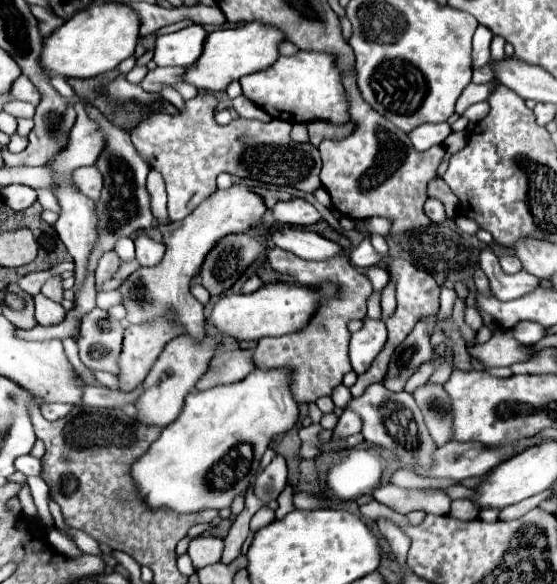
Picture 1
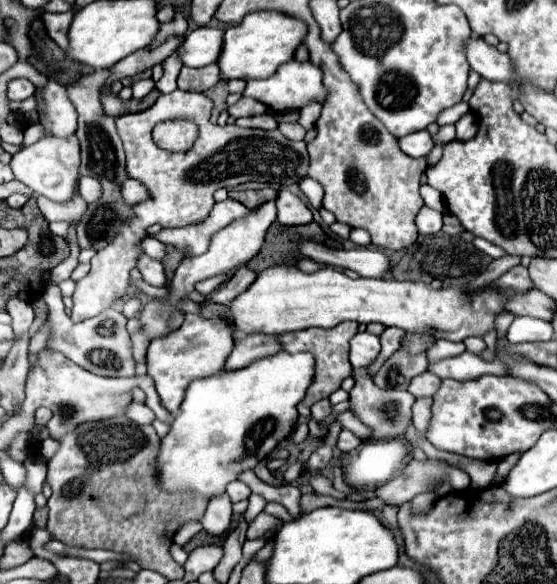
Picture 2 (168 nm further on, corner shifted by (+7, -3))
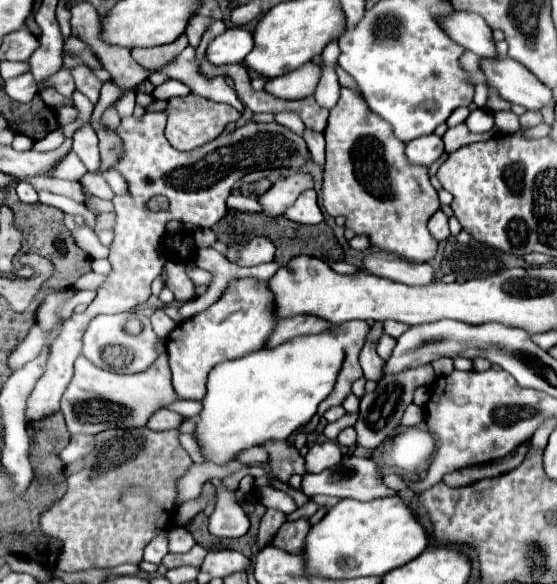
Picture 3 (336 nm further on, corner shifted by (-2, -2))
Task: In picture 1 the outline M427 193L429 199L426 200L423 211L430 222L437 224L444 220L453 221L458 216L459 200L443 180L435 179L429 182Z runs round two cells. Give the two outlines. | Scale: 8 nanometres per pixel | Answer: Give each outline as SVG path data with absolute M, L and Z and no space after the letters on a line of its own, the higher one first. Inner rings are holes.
M435 179L429 182L427 193L429 198L438 199L444 205L447 220L453 221L458 216L459 200L443 180Z
M429 198L426 200L423 211L430 219L430 222L434 222L434 224L443 223L444 220L447 220L445 207L438 199Z

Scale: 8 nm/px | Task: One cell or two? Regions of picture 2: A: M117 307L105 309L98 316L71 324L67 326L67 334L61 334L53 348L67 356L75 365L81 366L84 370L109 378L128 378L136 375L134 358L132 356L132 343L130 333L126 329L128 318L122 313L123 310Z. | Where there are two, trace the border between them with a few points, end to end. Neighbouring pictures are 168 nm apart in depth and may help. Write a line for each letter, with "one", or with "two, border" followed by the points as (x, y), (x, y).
A: one

